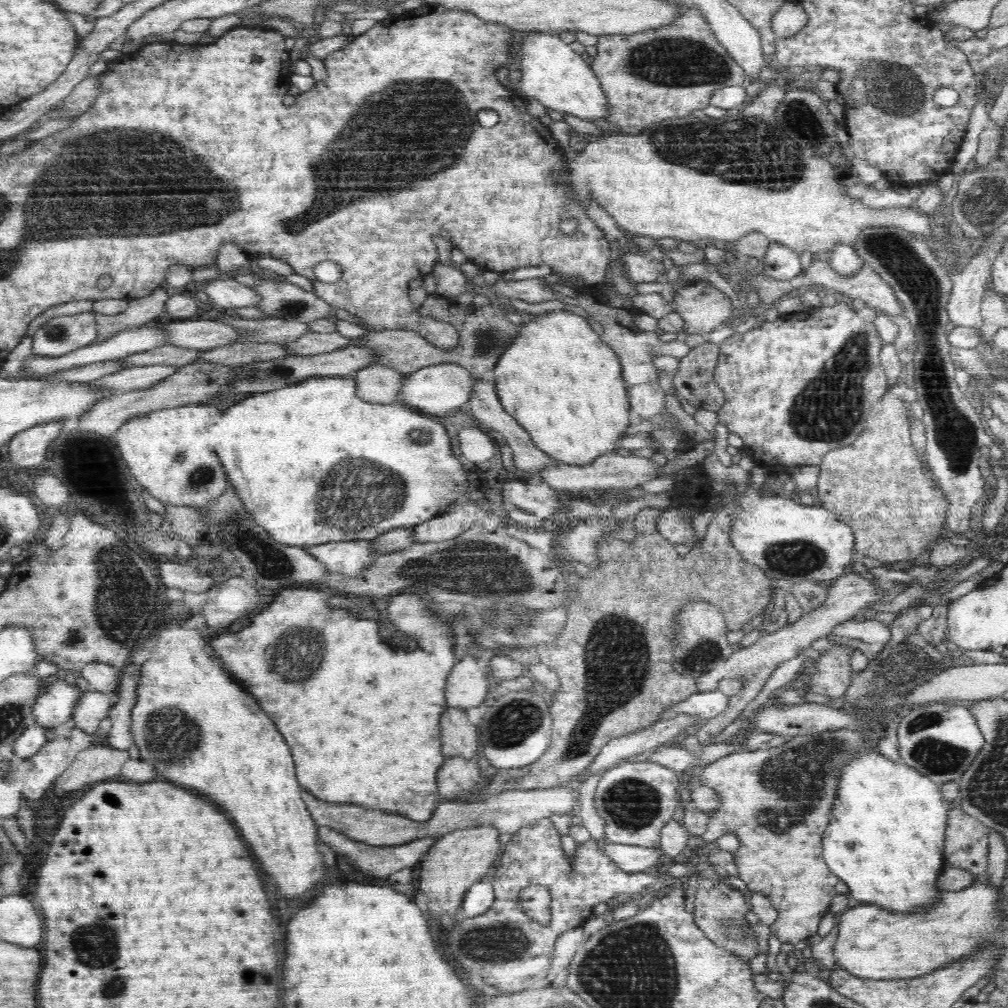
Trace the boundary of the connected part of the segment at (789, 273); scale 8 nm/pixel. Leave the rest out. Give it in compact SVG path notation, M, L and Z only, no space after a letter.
M776 242L770 243L770 250L764 256L763 275L776 279L777 282L788 281L801 274L800 256L786 246Z

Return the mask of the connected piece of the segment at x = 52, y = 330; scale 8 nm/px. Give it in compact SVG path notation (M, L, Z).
M93 311L54 317L32 336L33 353L42 357L60 357L90 345L96 335Z

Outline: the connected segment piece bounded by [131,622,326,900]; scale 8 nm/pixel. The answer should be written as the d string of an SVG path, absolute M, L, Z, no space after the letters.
M170 622L160 628L158 640L160 648L156 648L150 660L142 666L144 674L142 680L138 680L136 702L131 711L131 735L141 759L153 766L158 777L166 778L168 782L180 782L178 786L198 790L200 794L214 796L210 802L218 802L222 810L230 812L234 826L238 826L240 834L248 840L246 844L254 850L254 858L274 880L286 900L312 894L324 882L326 864L318 850L314 820L300 798L294 762L284 738L270 718L256 706L254 698L220 668L212 652L208 654L204 650L206 644L198 632L186 632L178 622Z

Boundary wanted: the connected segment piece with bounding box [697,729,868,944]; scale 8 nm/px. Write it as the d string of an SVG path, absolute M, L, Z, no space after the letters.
M843 729L823 731L821 734L787 738L778 748L756 752L738 751L712 762L697 771L702 786L715 790L720 798L720 806L709 816L707 830L702 838L706 842L717 841L726 832L731 832L740 841L739 849L733 854L738 867L739 878L747 884L746 893L763 893L778 911L778 917L771 924L771 934L776 934L782 942L800 942L817 932L820 912L827 911L834 896L838 878L829 869L823 857L822 840L831 819L833 798L842 768L854 760L857 752L868 750L868 744L860 738L862 732Z

